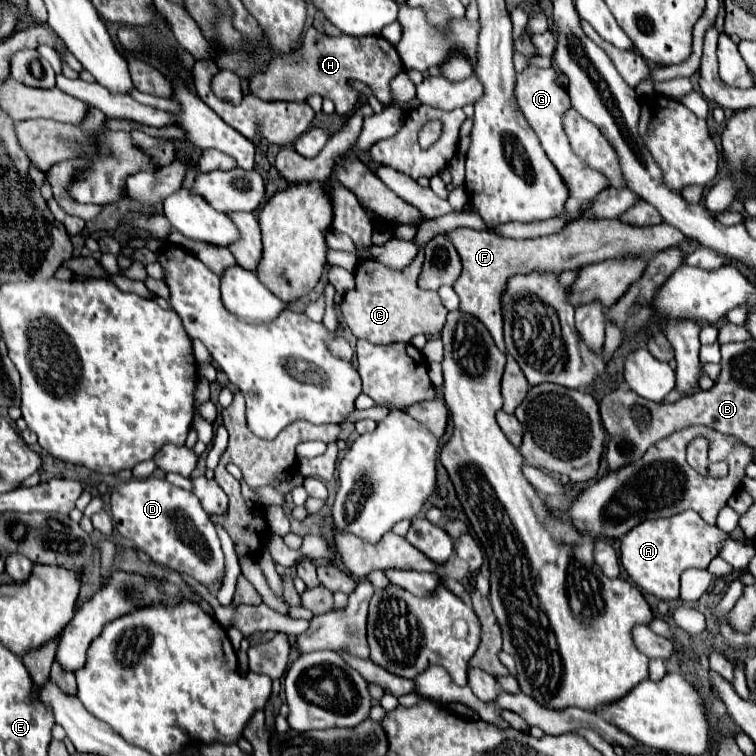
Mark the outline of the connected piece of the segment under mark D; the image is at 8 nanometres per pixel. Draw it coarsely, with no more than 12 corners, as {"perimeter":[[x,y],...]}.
{"perimeter":[[157,477],[113,487],[115,529],[155,563],[223,579],[199,499]]}

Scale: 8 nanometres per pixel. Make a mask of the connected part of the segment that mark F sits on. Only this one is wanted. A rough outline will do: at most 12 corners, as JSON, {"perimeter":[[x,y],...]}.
{"perimeter":[[577,219],[561,233],[507,239],[449,231],[463,263],[459,309],[505,351],[511,275],[577,269],[691,241],[669,223]]}

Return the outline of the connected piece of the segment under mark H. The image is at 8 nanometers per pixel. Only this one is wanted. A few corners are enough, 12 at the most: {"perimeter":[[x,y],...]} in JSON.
{"perimeter":[[315,27],[249,79],[263,101],[319,93],[339,115],[373,85],[389,105],[403,63],[383,37],[330,37]]}

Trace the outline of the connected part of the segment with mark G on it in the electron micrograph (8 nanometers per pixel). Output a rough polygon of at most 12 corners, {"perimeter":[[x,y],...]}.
{"perimeter":[[525,67],[515,95],[571,191],[576,218],[609,183],[571,151],[561,115],[569,95],[555,69]]}

